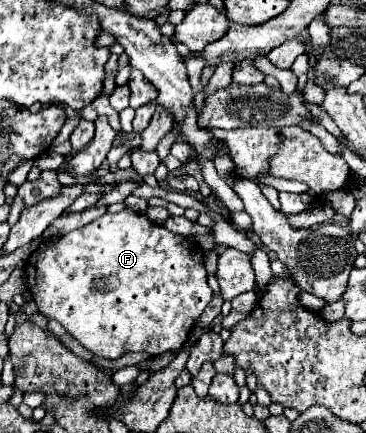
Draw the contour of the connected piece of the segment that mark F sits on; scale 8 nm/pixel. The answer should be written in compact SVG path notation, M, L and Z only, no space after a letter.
M122 210L122 212L116 212L116 214L104 214L102 218L74 230L74 232L68 232L66 236L60 236L56 240L46 240L42 242L28 258L26 262L26 284L32 292L32 298L34 302L38 304L38 310L48 316L48 318L54 318L56 322L60 322L66 332L76 338L88 352L92 352L94 356L98 358L108 358L108 360L116 360L116 358L122 358L124 354L128 352L152 352L152 356L160 356L168 350L178 350L182 348L182 344L188 340L188 334L190 330L194 328L196 320L200 318L200 314L204 312L204 308L210 304L212 300L212 290L206 282L206 268L204 268L204 254L202 254L202 248L186 238L186 236L180 236L180 234L174 234L170 230L166 230L164 226L160 224L154 224L150 222L144 214L136 214L132 210Z

